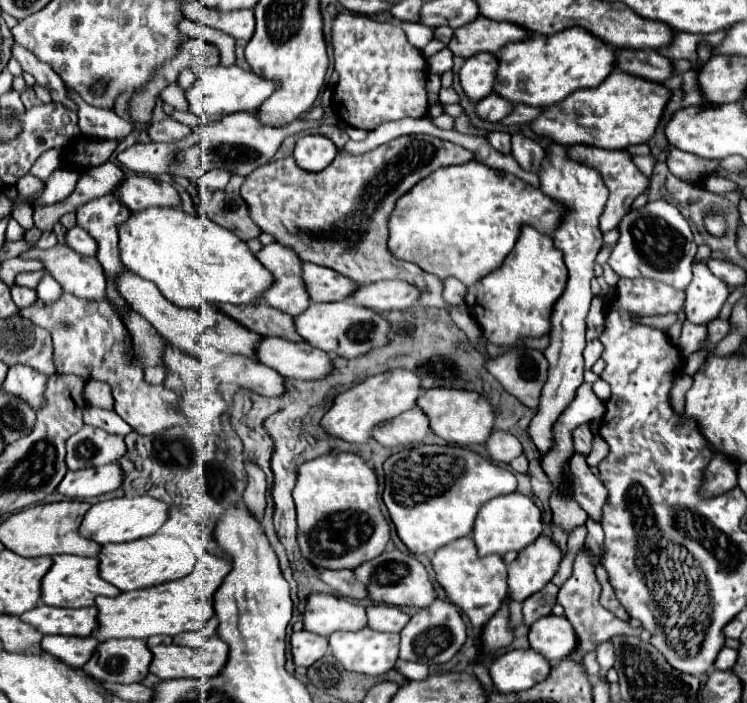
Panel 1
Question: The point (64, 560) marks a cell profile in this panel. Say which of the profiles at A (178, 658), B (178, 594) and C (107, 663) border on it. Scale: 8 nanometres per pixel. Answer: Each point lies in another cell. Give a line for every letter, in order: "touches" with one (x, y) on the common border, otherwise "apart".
A: apart
B: touches (106, 595)
C: apart

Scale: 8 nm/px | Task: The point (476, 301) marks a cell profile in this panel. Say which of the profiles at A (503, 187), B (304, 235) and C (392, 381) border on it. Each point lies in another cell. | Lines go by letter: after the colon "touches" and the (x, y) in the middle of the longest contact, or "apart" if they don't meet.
A: touches (512, 249)
B: touches (475, 320)
C: apart

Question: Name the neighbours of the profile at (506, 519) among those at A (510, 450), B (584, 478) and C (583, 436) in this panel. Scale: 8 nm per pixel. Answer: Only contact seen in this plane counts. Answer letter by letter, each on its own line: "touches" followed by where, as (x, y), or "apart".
A: apart
B: apart
C: apart

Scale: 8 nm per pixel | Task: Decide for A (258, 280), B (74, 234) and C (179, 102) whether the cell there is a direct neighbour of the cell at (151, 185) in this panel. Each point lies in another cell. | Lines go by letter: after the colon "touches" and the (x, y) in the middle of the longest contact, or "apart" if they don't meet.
A: touches (156, 206)
B: apart
C: apart

